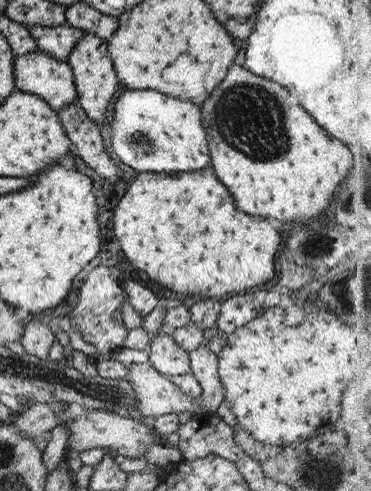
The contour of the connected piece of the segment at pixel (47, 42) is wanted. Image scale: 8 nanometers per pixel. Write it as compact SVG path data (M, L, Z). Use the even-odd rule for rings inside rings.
M67 23L59 26L26 26L31 38L35 41L36 48L54 59L65 61L73 45L85 32L69 26Z

